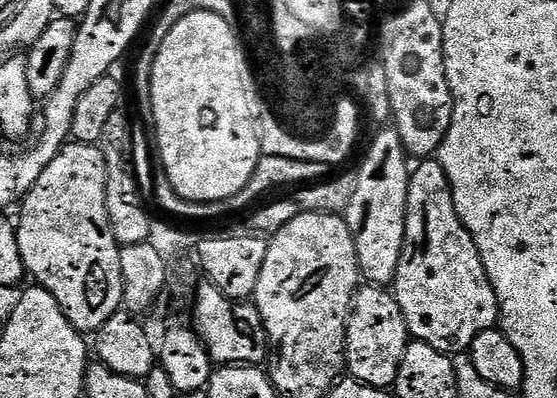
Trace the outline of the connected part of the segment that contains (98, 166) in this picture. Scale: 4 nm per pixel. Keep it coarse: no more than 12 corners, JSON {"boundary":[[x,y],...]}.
{"boundary":[[72,141],[21,199],[34,285],[84,336],[123,305],[98,145]]}

